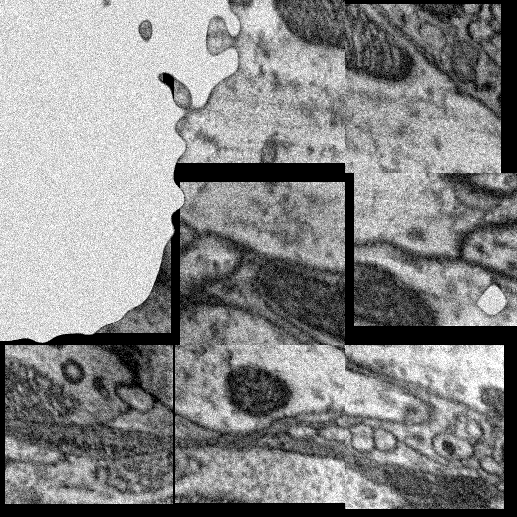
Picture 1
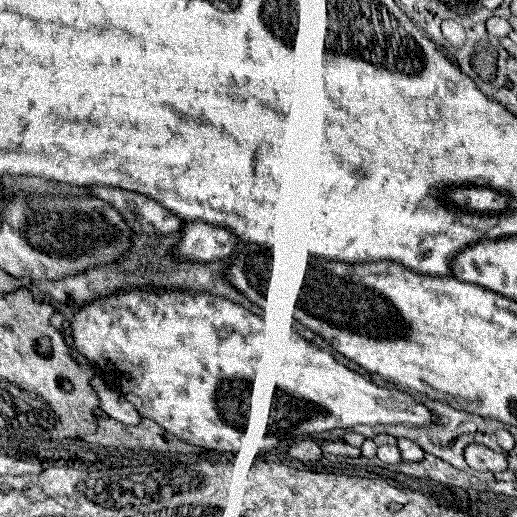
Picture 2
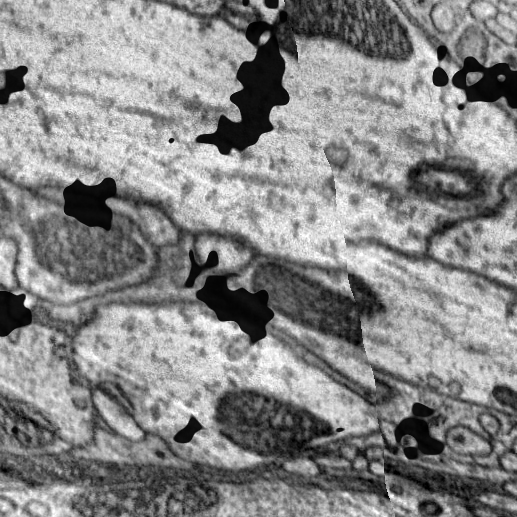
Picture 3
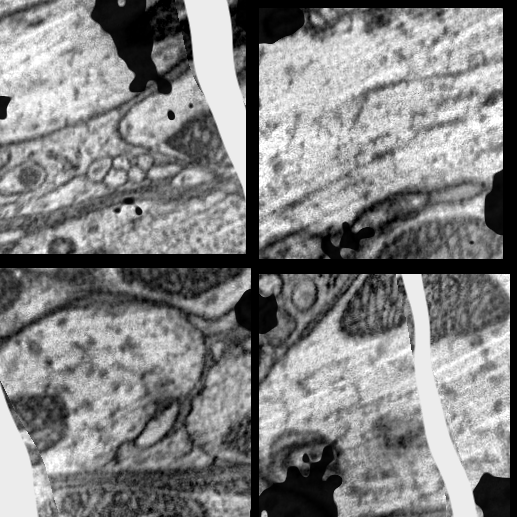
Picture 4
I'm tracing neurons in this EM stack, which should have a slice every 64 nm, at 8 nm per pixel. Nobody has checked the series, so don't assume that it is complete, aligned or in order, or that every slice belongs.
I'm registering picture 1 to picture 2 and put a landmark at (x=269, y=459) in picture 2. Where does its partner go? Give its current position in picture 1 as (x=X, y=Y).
(x=265, y=444)

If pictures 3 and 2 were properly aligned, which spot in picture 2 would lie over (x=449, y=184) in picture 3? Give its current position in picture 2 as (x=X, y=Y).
(x=464, y=200)

